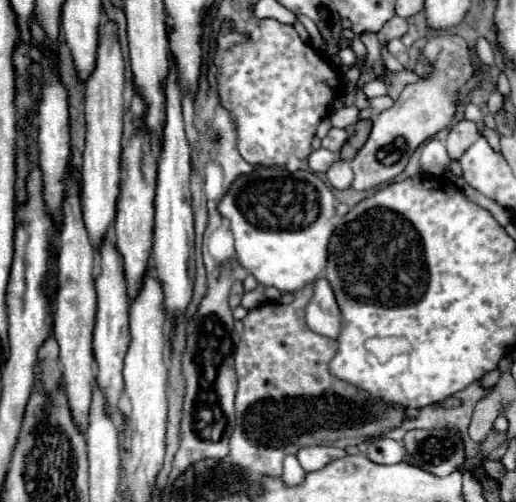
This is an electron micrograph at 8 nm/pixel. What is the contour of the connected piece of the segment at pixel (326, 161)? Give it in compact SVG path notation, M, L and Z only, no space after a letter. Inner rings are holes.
M320 147L318 151L312 151L310 157L308 157L310 169L312 169L314 173L326 173L328 167L330 167L334 161L338 161L338 155L332 153L332 151L328 151L328 149L322 149L322 147Z

